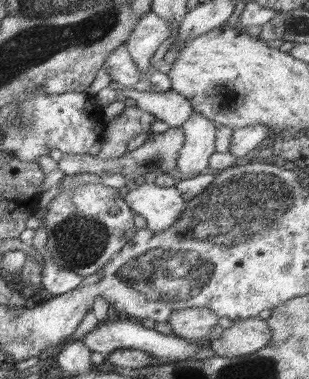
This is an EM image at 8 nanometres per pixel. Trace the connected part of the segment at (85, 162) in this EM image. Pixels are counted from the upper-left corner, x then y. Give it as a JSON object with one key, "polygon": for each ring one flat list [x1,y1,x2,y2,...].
{"polygon":[[172,127,163,133,154,134,152,141,145,141,140,147,133,151,128,151,119,158,98,158,90,154,84,155,66,155,57,162,59,170,65,175,80,176,84,173,92,173,100,178,110,177,115,173,121,173,125,177,126,185,135,185,142,180,153,179,160,174,166,174,168,171,177,167,177,157,182,149,184,140,184,131,181,127]]}

